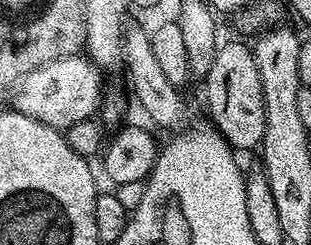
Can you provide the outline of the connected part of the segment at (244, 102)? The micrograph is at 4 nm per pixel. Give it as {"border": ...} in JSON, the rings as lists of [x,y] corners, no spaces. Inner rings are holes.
{"border":[[[242,41],[219,44],[214,51],[212,67],[204,78],[209,120],[235,151],[257,150],[264,139],[264,91],[260,87],[260,71],[256,67],[254,50]]]}

